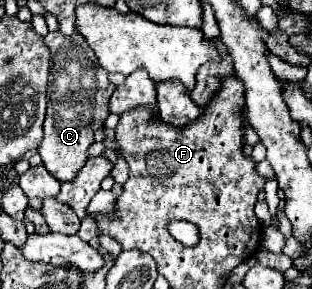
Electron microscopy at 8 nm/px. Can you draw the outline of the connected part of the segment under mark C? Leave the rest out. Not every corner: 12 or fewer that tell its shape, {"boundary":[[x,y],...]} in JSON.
{"boundary":[[84,44],[52,50],[44,168],[72,182],[116,86]]}

